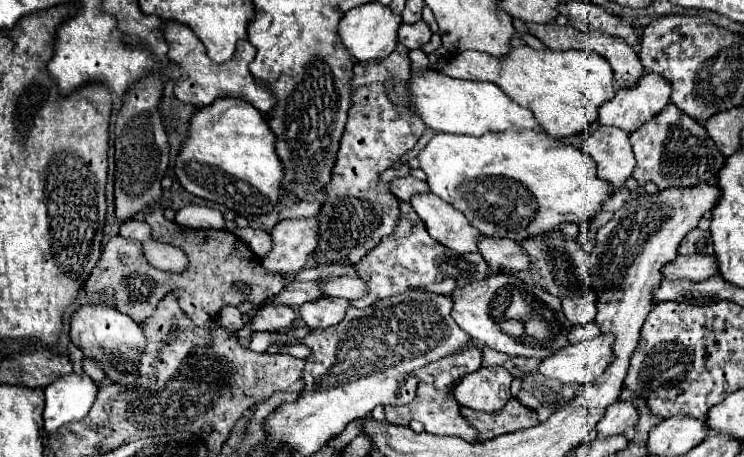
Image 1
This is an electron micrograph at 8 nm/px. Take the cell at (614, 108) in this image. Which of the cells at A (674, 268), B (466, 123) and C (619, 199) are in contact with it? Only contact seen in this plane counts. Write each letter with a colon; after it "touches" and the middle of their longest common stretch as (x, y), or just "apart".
A: apart
B: apart
C: apart

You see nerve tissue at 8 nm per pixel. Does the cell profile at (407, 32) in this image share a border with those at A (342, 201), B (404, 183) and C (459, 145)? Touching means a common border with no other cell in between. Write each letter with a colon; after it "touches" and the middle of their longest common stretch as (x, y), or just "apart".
A: touches (404, 46)
B: apart
C: apart

